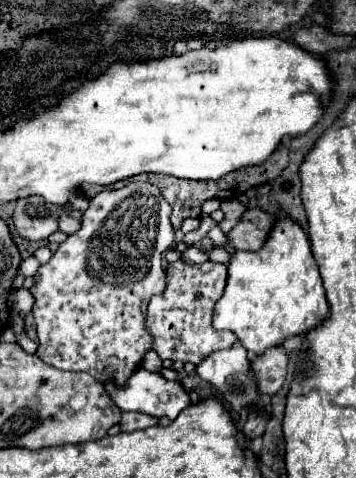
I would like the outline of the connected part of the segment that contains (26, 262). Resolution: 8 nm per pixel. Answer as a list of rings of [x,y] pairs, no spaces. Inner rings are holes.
[[[31,255],[31,257],[27,257],[27,259],[23,259],[23,261],[21,261],[21,265],[19,265],[19,275],[33,277],[33,275],[37,273],[39,265],[41,265],[41,263],[37,261],[37,257],[35,257],[35,255]]]

